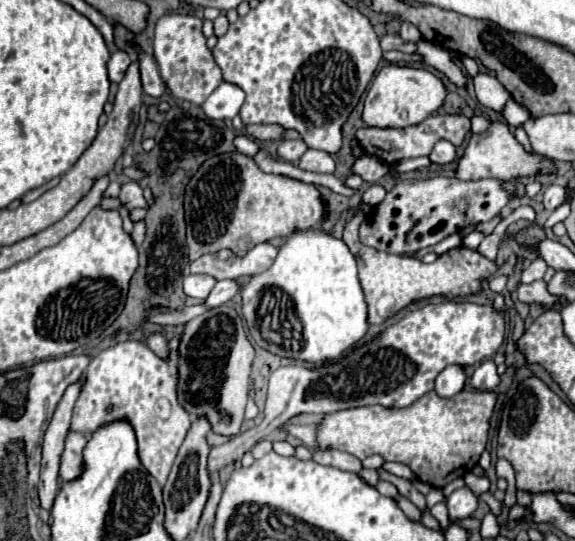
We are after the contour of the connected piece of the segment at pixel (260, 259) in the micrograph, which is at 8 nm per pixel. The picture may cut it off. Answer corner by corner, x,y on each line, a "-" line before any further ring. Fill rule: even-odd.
264,242
254,246
246,256
236,256
232,250
220,250
214,254
204,254
190,262
192,274
208,274
216,280
242,280
246,276
260,274
268,270
278,254
278,248

